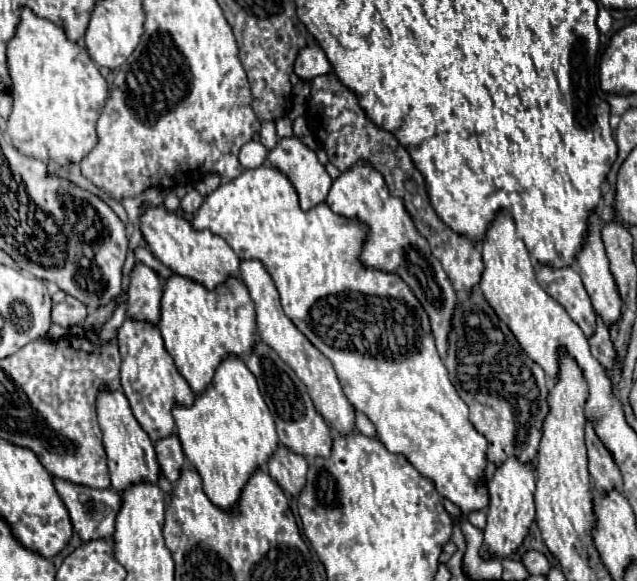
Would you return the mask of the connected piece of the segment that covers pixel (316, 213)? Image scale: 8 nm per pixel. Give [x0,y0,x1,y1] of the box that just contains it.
[191,165,487,513]

